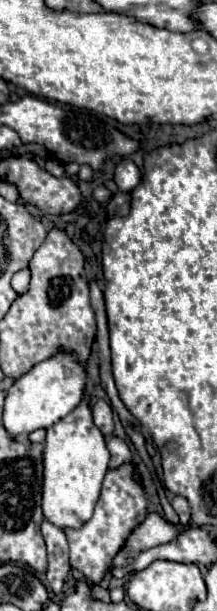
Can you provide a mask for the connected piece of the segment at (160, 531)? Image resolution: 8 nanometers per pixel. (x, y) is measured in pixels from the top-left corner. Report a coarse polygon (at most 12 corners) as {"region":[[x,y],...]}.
{"region":[[147,514],[131,533],[113,565],[131,563],[141,551],[175,541],[189,525],[171,525]]}

